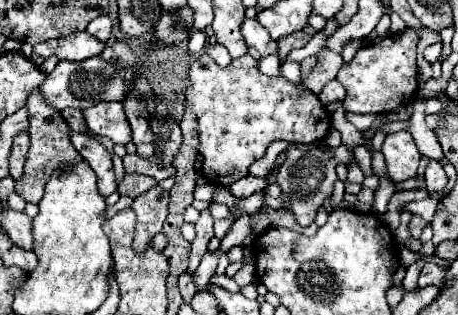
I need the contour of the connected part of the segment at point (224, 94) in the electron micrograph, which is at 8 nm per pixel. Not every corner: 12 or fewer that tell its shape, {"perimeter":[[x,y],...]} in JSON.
{"perimeter":[[201,55],[185,105],[203,175],[229,187],[277,141],[329,129],[315,93],[251,55]]}

